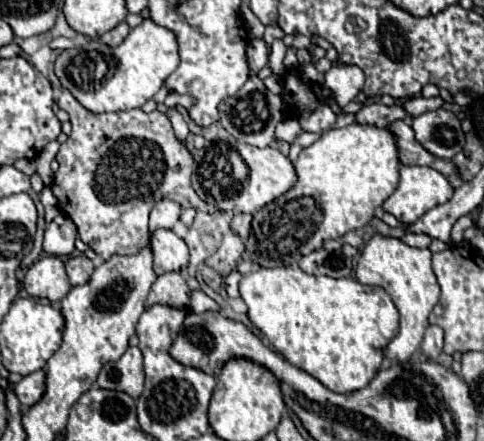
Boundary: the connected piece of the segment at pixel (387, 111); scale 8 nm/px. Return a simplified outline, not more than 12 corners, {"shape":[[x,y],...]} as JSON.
{"shape":[[367,104],[355,114],[357,124],[385,128],[407,118],[401,106]]}

